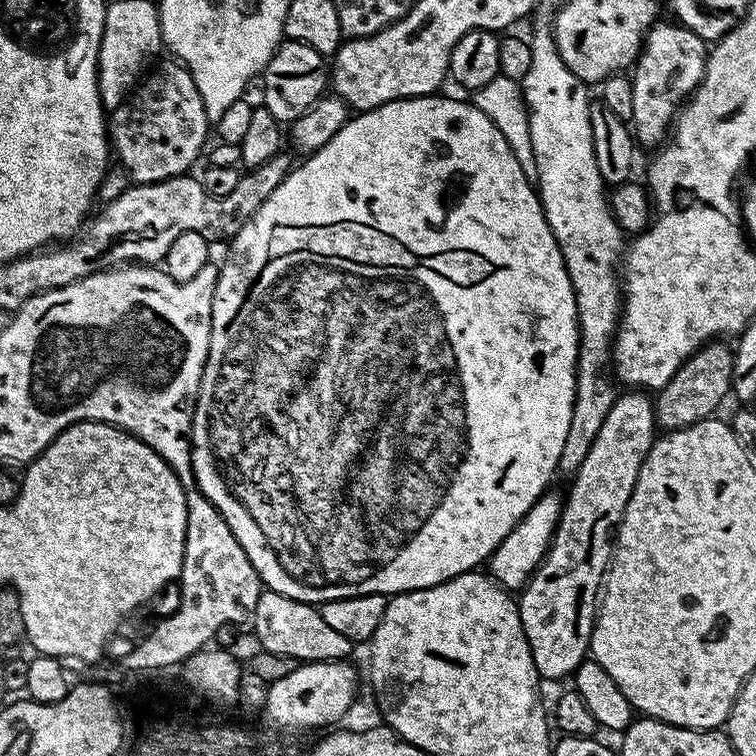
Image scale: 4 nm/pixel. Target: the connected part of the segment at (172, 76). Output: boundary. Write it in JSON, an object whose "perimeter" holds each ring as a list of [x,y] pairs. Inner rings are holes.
{"perimeter":[[[179,62],[164,64],[161,68],[153,67],[137,83],[134,91],[123,104],[110,112],[110,144],[114,156],[138,184],[153,184],[169,180],[175,176],[185,175],[188,168],[205,151],[204,139],[210,136],[210,121],[206,114],[206,106],[202,102],[202,94],[198,94],[198,86],[194,86],[194,78],[188,69]]]}

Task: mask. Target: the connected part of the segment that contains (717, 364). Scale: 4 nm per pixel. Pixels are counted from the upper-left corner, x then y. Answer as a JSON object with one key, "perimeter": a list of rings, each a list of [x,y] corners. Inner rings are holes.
{"perimeter":[[[709,342],[709,343],[702,345],[702,347],[700,347],[700,349],[698,349],[697,352],[695,352],[692,355],[692,357],[690,357],[690,359],[688,359],[687,362],[685,362],[682,366],[678,366],[678,370],[674,374],[674,378],[670,378],[670,382],[666,382],[666,386],[662,386],[655,393],[654,403],[656,405],[656,422],[657,422],[657,425],[659,425],[659,427],[661,429],[663,429],[664,432],[673,432],[674,430],[678,430],[679,428],[685,428],[686,426],[690,426],[694,422],[702,422],[703,420],[707,420],[709,418],[715,417],[717,415],[716,407],[718,407],[719,404],[723,402],[724,399],[726,399],[726,398],[729,399],[729,396],[730,396],[730,393],[732,390],[732,353],[733,353],[733,349],[731,347],[729,347],[729,345],[727,348],[727,346],[724,344],[727,344],[727,343]]]}

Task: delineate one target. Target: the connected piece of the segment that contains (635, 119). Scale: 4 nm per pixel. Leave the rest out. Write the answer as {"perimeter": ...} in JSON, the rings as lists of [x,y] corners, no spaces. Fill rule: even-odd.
{"perimeter":[[[657,22],[649,28],[644,37],[644,47],[630,72],[634,90],[630,131],[637,145],[644,147],[645,144],[652,149],[665,143],[678,106],[683,105],[704,80],[704,61],[708,59],[709,53],[705,40],[694,34],[693,30],[679,22],[671,23]]]}

